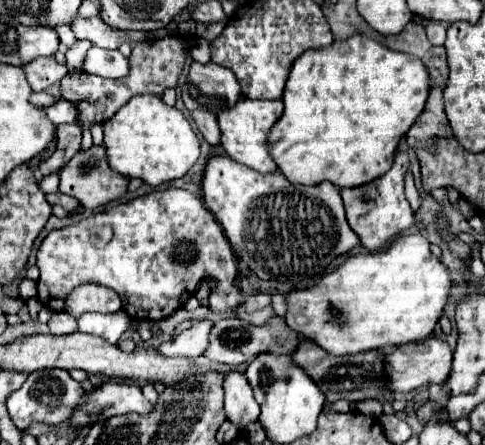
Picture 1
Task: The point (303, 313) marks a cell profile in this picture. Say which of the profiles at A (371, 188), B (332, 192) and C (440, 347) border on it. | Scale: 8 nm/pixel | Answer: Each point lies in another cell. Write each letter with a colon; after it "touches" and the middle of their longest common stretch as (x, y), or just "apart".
A: touches (385, 246)
B: touches (312, 281)
C: touches (409, 342)

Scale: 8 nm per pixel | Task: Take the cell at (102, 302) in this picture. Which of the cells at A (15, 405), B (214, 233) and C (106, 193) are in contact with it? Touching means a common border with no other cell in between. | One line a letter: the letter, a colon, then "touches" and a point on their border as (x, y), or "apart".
A: apart
B: touches (96, 284)
C: apart

